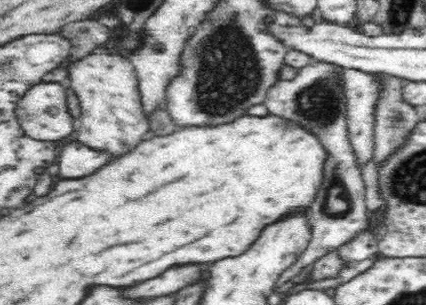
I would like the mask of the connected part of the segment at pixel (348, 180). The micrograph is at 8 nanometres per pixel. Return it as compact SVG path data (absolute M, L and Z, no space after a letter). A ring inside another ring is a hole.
M314 61L298 68L292 80L279 79L268 88L266 97L262 101L270 113L300 121L298 125L304 125L304 129L316 133L316 137L322 141L322 146L328 150L324 185L318 191L318 196L311 203L310 211L306 215L306 221L310 225L310 241L297 261L281 273L274 287L280 287L282 283L300 275L306 267L320 261L328 253L338 251L370 227L368 221L370 210L365 202L367 187L364 186L362 170L356 164L357 160L348 138L344 115L346 100L340 84L334 77L336 77L336 66Z

